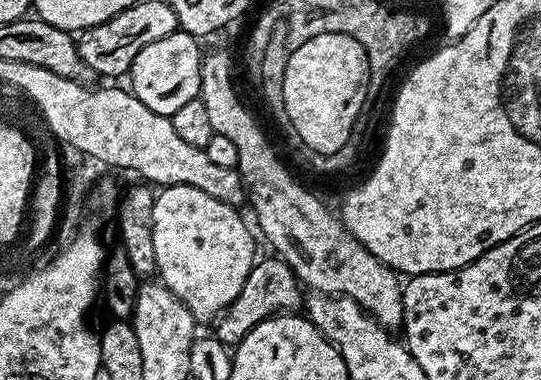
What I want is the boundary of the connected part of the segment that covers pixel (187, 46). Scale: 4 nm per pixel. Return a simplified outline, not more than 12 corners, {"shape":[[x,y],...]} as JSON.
{"shape":[[182,30],[147,44],[130,92],[171,118],[201,93],[203,48]]}

